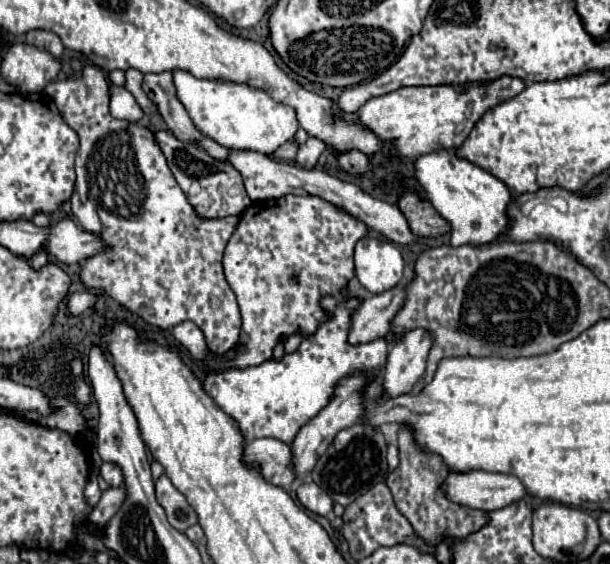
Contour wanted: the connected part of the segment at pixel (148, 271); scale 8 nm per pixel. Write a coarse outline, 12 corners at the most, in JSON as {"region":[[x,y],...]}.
{"region":[[97,66],[49,82],[81,140],[83,284],[211,352],[241,332],[221,258],[155,132],[111,116]]}

